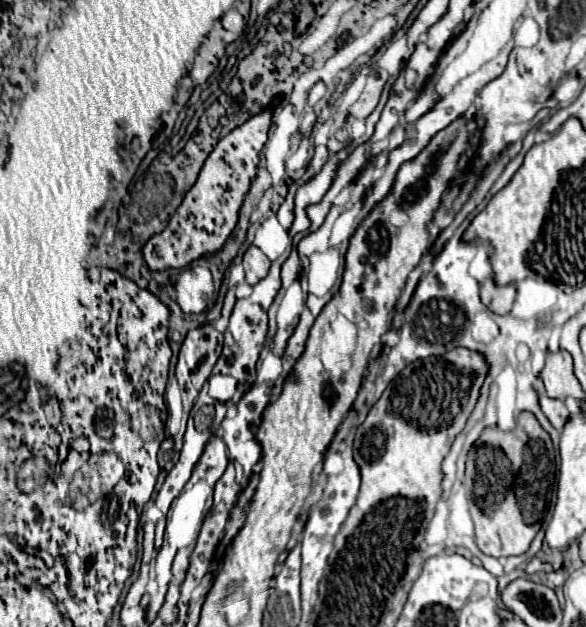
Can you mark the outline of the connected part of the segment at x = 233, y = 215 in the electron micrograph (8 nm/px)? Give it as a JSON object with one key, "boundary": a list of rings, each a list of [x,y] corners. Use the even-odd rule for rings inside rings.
{"boundary":[[[265,110],[217,142],[217,146],[205,160],[197,182],[185,194],[169,226],[161,234],[151,236],[143,246],[143,258],[151,270],[183,268],[189,262],[205,256],[207,252],[215,252],[225,244],[237,224],[241,202],[251,186],[253,172],[259,164],[259,152],[267,142],[269,124],[271,110]]]}

